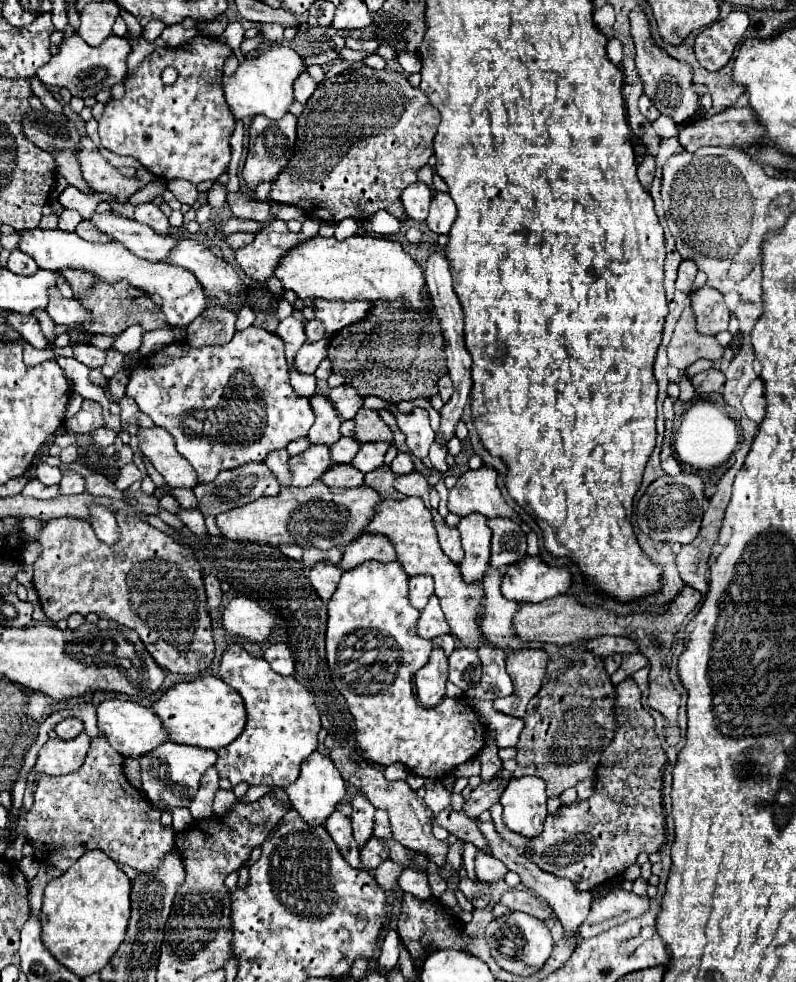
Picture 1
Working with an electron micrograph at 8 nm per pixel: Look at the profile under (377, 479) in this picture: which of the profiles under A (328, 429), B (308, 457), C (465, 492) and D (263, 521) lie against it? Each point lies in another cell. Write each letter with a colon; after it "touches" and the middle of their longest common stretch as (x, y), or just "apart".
A: apart
B: apart
C: apart
D: touches (374, 490)

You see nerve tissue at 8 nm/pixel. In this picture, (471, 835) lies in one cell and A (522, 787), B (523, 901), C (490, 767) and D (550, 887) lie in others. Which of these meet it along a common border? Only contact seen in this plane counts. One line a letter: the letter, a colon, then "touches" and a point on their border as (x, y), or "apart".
A: apart
B: apart
C: apart
D: touches (483, 836)

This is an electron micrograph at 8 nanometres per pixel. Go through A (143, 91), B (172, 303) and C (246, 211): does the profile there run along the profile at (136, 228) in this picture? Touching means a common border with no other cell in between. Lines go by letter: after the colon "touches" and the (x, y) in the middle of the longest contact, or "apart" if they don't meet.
A: apart
B: touches (137, 255)
C: apart

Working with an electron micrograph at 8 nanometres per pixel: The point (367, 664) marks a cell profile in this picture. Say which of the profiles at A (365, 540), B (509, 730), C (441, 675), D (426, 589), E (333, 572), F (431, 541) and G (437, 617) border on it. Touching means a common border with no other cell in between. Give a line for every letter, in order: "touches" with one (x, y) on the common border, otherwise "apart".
A: touches (369, 560)
B: touches (479, 718)
C: touches (414, 685)
D: touches (408, 597)
E: touches (336, 587)
F: touches (403, 568)
G: touches (417, 632)

